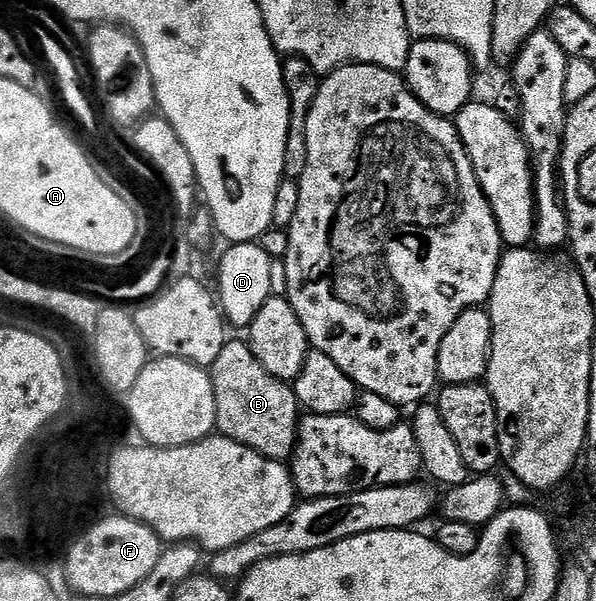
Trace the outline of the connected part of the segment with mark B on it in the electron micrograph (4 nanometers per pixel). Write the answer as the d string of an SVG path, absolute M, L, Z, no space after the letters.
M227 339L224 350L216 357L216 362L208 369L212 390L216 398L216 428L221 435L232 438L269 460L289 461L298 444L298 425L300 423L300 405L293 387L285 380L277 380L252 354L249 343L245 339Z

